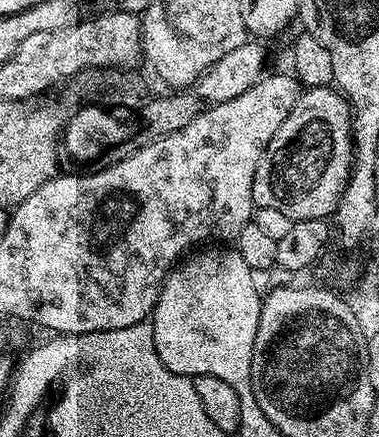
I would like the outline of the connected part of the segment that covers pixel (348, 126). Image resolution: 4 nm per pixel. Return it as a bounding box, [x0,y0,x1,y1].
[253,86,353,221]

